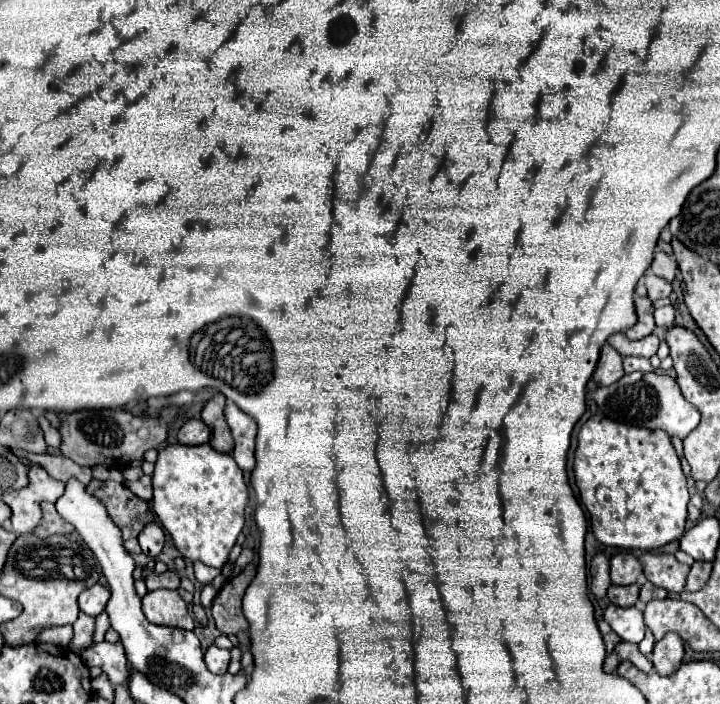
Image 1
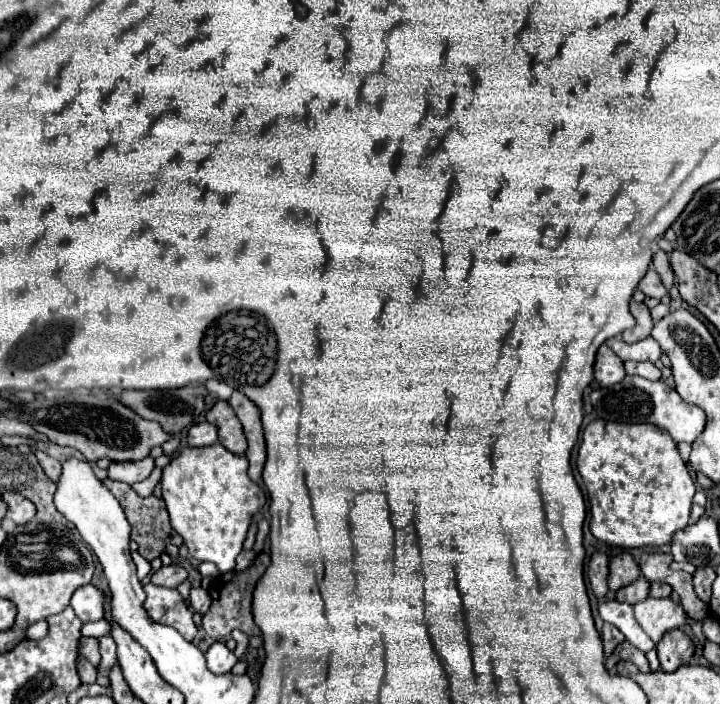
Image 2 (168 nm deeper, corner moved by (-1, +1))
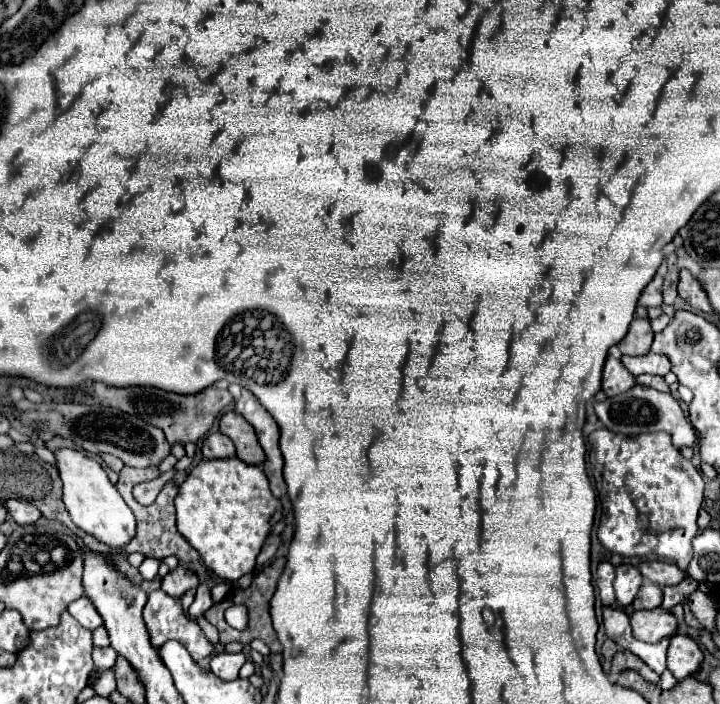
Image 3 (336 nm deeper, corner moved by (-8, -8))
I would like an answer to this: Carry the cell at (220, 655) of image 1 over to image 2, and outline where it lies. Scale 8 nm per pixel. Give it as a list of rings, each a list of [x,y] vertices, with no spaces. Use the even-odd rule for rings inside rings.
[[[214,642],[206,652],[206,662],[208,662],[210,672],[226,674],[232,670],[232,666],[238,662],[238,658],[234,656],[234,652],[230,652],[226,648],[224,642]]]

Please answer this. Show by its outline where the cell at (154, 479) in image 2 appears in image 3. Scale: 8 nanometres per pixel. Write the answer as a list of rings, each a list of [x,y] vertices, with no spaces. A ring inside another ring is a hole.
[[[171,469],[171,471],[163,473],[163,475],[159,475],[159,477],[153,479],[153,481],[137,483],[135,489],[133,489],[133,497],[135,497],[141,505],[151,505],[151,503],[155,501],[155,497],[159,495],[161,487],[163,487],[167,481],[171,481],[173,477],[175,477],[175,469]]]

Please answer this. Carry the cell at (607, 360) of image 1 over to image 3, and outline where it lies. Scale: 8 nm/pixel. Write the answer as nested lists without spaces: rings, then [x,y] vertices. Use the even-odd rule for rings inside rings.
[[[609,355],[603,367],[603,391],[611,395],[619,395],[635,385],[635,377],[621,365],[619,357]]]

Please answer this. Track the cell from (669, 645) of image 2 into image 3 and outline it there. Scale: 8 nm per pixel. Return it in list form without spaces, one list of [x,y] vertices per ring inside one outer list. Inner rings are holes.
[[[673,635],[667,649],[667,669],[677,677],[677,681],[693,675],[703,663],[703,653],[699,645],[687,635]]]

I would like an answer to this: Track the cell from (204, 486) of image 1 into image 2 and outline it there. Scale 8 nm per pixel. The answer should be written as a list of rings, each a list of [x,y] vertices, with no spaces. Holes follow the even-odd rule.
[[[220,444],[204,448],[182,448],[178,456],[162,470],[162,500],[170,514],[172,528],[184,538],[188,554],[200,562],[214,562],[220,572],[230,572],[234,568],[236,556],[242,552],[242,542],[246,538],[250,518],[264,504],[264,490],[254,484],[246,474],[246,458],[228,452]]]

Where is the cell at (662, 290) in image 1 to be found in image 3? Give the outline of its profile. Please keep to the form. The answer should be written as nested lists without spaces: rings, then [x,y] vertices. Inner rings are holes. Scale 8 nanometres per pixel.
[[[657,273],[651,283],[643,289],[641,297],[639,297],[639,305],[643,307],[661,307],[663,305],[663,297],[661,297],[661,285],[663,285],[663,275]]]

